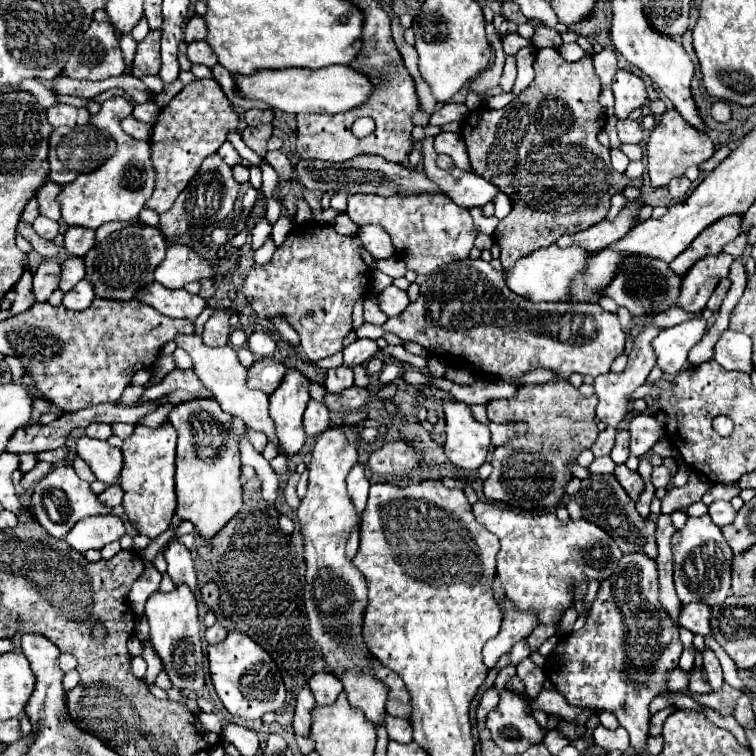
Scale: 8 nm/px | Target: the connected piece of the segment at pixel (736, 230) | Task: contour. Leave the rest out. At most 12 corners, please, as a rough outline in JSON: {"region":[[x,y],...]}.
{"region":[[744,214],[712,222],[670,268],[684,276],[696,260],[718,254],[740,234]]}

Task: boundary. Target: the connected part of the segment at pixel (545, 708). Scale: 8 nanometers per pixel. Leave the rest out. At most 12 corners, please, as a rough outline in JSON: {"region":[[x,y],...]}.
{"region":[[558,690],[526,698],[530,710],[586,724],[592,710],[570,706]]}

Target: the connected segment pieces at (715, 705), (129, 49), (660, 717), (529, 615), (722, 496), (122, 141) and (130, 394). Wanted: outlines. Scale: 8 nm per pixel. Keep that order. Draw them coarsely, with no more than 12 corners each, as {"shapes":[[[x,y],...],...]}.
{"shapes":[[[724,684],[694,700],[712,708],[720,716],[732,716],[740,690]],[[131,34],[119,42],[125,62],[124,75],[130,70],[138,43]],[[674,706],[656,712],[650,718],[650,736],[662,732],[664,720],[674,712]],[[498,602],[502,628],[484,646],[484,664],[494,668],[514,642],[538,626],[536,612]],[[713,484],[706,493],[715,500],[731,501],[741,489],[736,484]],[[122,96],[90,118],[118,148],[62,186],[68,226],[134,220],[154,190],[150,144],[128,136]],[[128,386],[119,402],[136,404],[144,392],[144,386]]]}

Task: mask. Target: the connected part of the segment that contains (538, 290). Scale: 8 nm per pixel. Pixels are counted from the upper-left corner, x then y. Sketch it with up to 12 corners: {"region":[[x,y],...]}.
{"region":[[556,244],[516,262],[506,276],[512,292],[534,302],[568,302],[584,272],[584,248]]}

